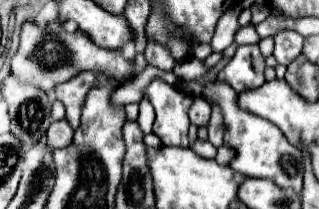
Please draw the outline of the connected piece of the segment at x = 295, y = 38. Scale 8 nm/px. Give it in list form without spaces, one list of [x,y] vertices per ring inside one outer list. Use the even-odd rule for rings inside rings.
[[[284,30],[278,32],[274,36],[274,58],[278,60],[278,64],[288,66],[300,52],[302,52],[302,36],[298,32],[292,30]]]

